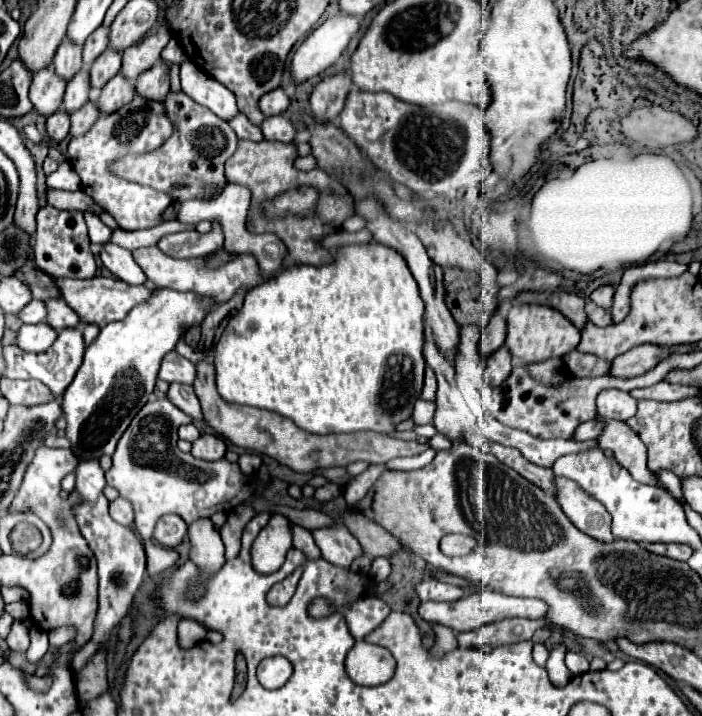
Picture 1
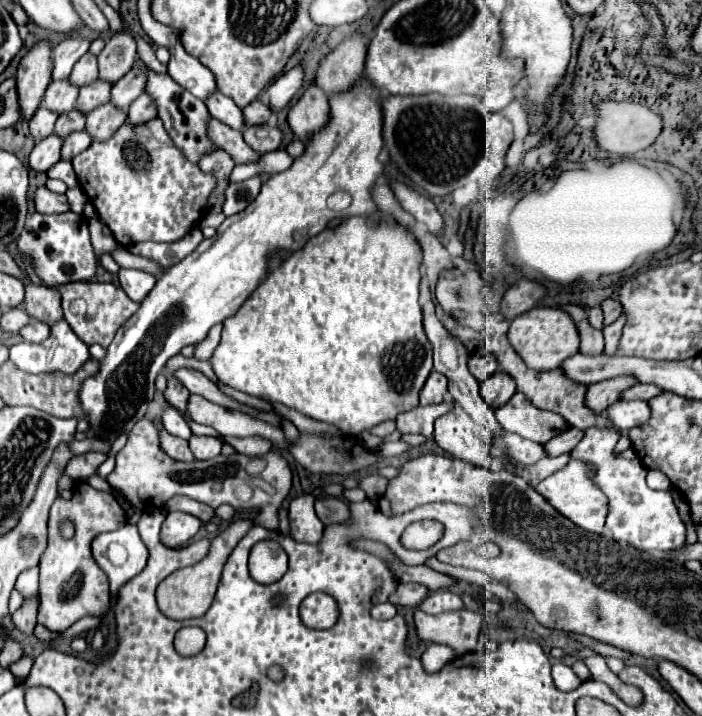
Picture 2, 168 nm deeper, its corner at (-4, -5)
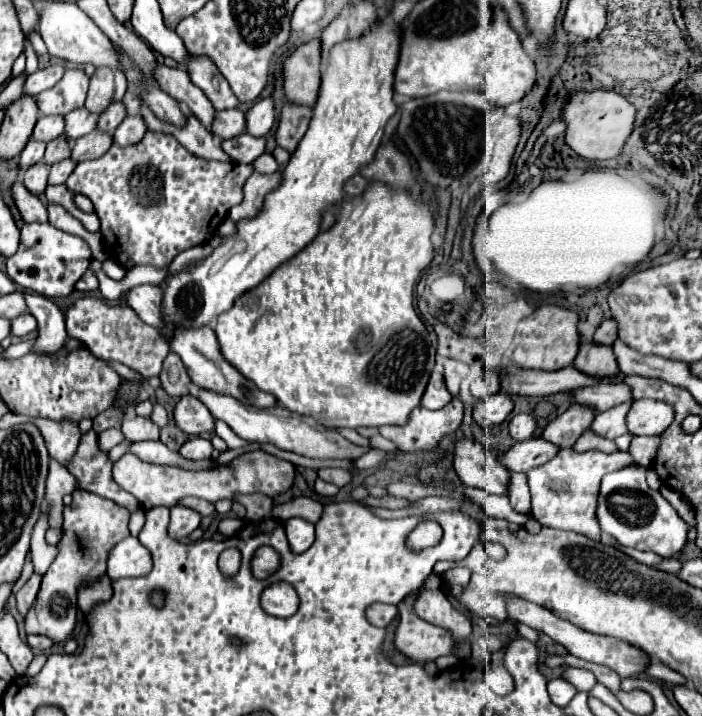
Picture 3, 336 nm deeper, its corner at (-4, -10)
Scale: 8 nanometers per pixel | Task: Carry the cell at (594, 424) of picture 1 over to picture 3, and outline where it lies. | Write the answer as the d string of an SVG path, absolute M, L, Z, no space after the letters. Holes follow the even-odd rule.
M528 438L524 442L516 442L508 450L504 450L504 458L496 458L496 460L506 470L526 472L530 468L546 464L556 452L558 452L558 446L554 446L542 438Z

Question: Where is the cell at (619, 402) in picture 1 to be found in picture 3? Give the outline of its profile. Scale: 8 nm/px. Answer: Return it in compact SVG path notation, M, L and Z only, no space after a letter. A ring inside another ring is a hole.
M636 400L628 414L628 432L636 436L662 434L674 418L672 406L660 400Z

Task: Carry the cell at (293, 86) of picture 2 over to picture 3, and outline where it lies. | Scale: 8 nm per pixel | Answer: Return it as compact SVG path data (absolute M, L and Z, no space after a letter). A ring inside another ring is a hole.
M270 98L258 100L248 112L246 112L246 134L252 134L256 138L266 136L274 124L274 104Z

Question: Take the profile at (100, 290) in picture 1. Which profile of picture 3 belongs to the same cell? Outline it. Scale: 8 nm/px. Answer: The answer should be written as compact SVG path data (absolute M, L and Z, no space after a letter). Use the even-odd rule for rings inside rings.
M80 298L66 312L66 332L68 336L80 340L98 358L122 362L138 370L144 378L158 376L162 362L168 354L168 342L160 338L156 328L140 322L132 308L120 308L118 304L104 302L102 298Z

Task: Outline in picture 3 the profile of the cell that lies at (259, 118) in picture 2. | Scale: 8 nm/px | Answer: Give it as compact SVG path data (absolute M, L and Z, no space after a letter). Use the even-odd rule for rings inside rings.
M238 108L218 110L216 112L216 122L212 122L212 136L226 140L226 138L234 138L234 136L242 134L244 128L246 128L244 112L240 112Z

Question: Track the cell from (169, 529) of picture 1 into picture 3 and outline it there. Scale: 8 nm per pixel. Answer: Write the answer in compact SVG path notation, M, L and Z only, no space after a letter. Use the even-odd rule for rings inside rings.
M180 504L172 506L170 508L170 528L168 528L170 536L176 538L176 540L186 538L192 530L198 528L200 518L202 516L192 508L186 508L186 506L180 506Z

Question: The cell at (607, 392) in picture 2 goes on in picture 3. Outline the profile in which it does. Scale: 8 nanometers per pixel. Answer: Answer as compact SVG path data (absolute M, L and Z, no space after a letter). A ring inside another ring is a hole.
M570 406L564 414L558 414L542 430L546 442L556 444L558 448L572 448L578 436L590 428L594 420L594 410L588 406Z

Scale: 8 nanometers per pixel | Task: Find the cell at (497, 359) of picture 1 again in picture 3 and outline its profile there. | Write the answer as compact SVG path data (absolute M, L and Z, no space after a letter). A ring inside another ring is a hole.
M498 392L486 400L478 400L474 406L474 420L484 428L484 430L492 430L494 426L502 424L508 414L512 412L514 404L510 400L510 396L506 396L504 392Z

